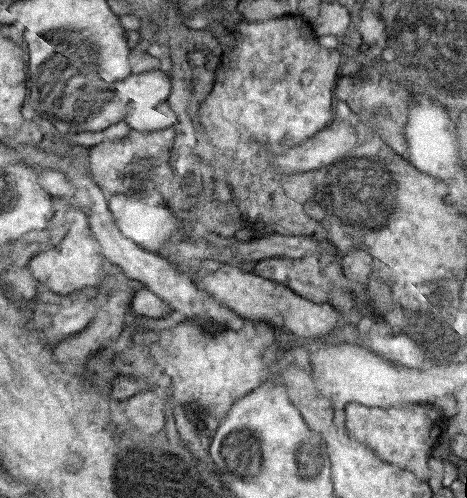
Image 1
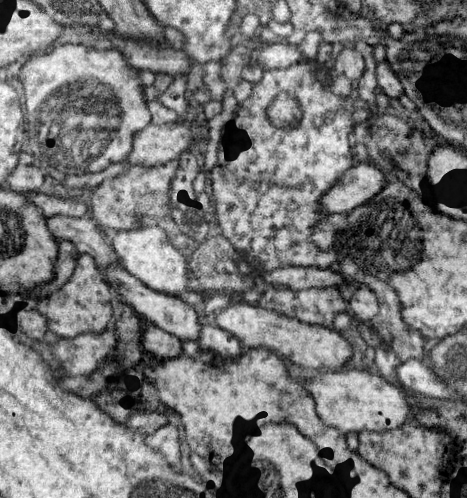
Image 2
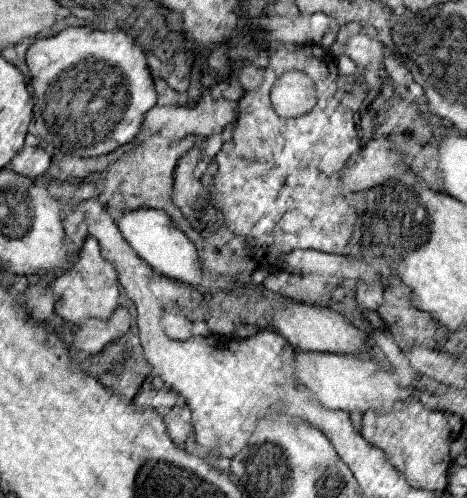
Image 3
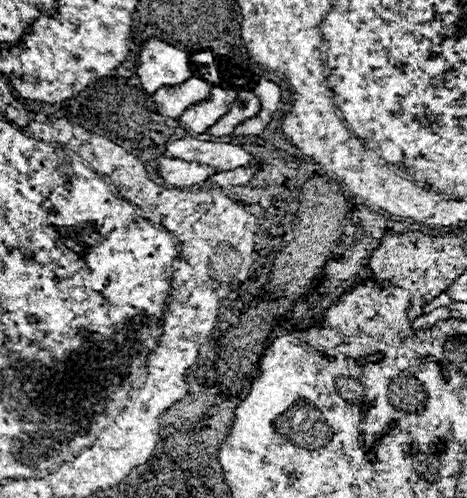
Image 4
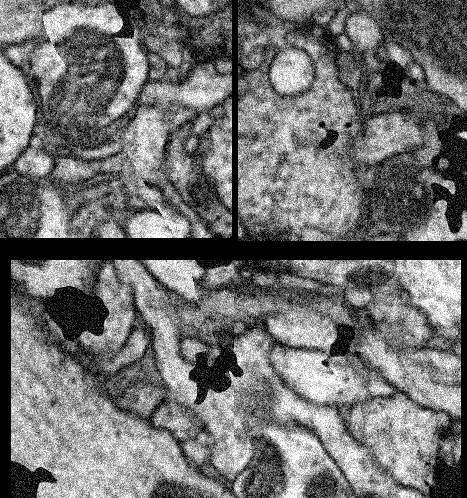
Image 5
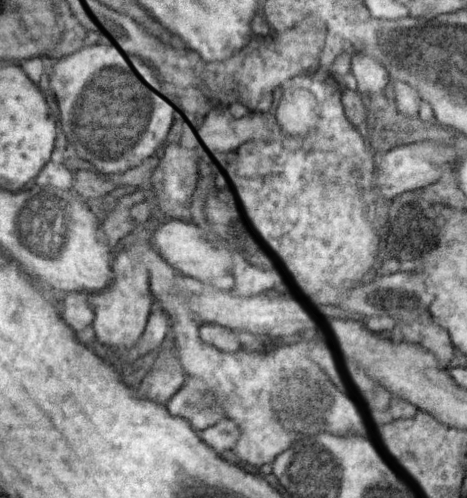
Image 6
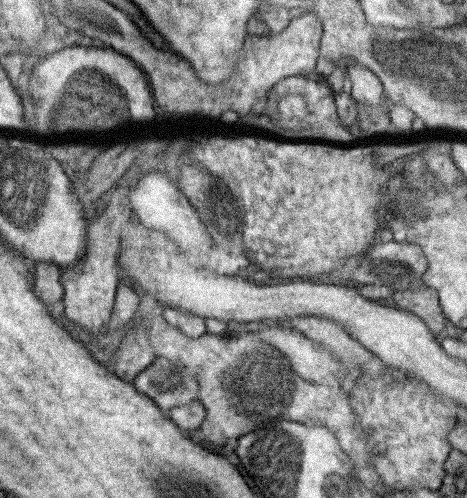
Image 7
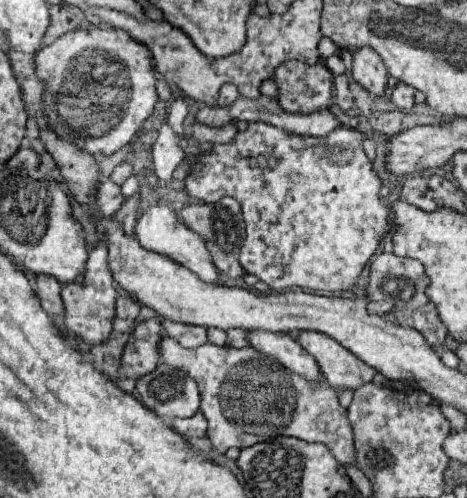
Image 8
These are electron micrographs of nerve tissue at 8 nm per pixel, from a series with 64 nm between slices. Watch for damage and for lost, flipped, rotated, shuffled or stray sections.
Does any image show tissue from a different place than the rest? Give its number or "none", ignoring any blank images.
4

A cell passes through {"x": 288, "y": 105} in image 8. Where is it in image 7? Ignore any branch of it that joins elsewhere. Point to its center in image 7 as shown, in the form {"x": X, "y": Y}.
{"x": 304, "y": 220}

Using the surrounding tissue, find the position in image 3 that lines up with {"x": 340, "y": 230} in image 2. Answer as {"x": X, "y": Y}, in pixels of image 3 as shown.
{"x": 346, "y": 213}

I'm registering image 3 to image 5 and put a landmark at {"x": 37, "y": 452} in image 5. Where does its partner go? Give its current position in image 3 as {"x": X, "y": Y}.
{"x": 21, "y": 428}

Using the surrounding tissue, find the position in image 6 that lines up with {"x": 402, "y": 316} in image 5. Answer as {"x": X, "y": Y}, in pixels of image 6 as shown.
{"x": 423, "y": 337}

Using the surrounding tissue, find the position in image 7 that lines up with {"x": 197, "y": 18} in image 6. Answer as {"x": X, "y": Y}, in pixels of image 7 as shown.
{"x": 190, "y": 22}

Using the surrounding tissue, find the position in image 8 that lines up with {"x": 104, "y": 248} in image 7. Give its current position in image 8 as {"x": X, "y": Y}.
{"x": 104, "y": 265}

